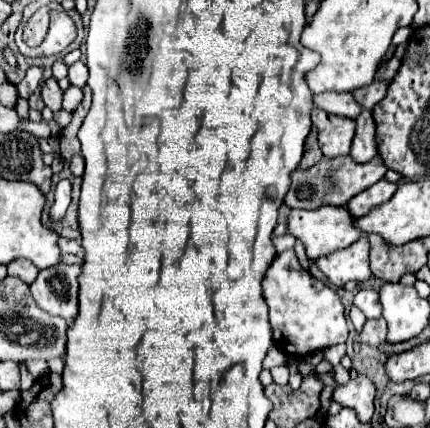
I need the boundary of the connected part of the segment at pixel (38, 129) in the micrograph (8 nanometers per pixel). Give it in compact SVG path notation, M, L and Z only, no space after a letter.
M20 119L20 129L36 135L36 137L51 137L51 129L46 123L30 121L30 119Z

